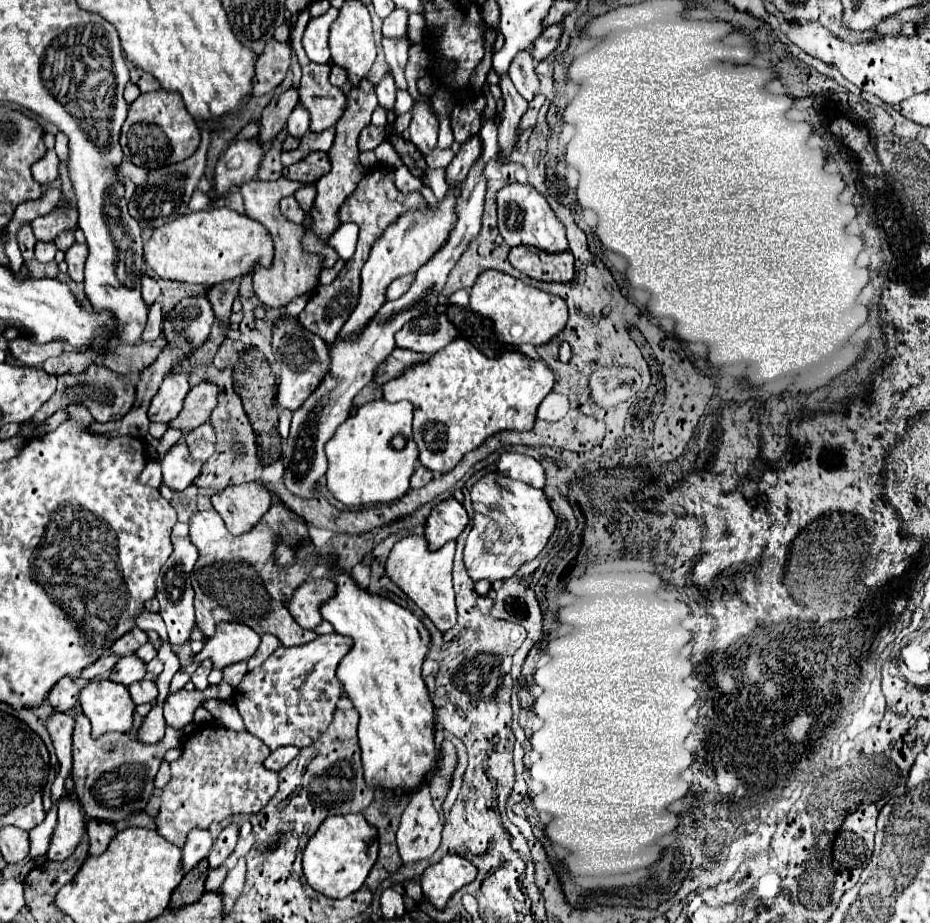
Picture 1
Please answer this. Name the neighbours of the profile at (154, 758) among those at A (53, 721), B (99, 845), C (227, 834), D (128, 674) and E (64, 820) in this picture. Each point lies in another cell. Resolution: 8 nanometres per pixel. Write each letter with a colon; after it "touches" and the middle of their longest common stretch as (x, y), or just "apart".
A: touches (72, 744)
B: touches (102, 820)
C: apart
D: apart
E: touches (82, 808)

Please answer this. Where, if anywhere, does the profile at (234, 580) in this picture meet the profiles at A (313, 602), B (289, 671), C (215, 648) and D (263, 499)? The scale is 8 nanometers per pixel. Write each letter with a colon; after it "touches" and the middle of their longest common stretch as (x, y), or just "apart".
A: touches (289, 611)
B: touches (299, 644)
C: touches (235, 622)
D: touches (240, 534)

